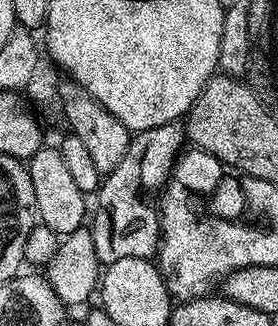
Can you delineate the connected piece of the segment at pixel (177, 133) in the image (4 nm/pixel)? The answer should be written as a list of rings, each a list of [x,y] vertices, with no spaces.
[[[175,123],[164,127],[152,127],[151,129],[137,130],[131,136],[128,152],[111,173],[105,174],[104,180],[96,194],[98,210],[93,210],[92,221],[94,225],[89,226],[92,241],[96,243],[96,255],[103,266],[116,263],[116,259],[144,259],[153,258],[158,252],[162,222],[157,208],[149,205],[150,192],[161,190],[166,182],[170,180],[170,174],[174,171],[174,162],[178,160],[183,152],[182,144],[188,141],[181,124]]]

